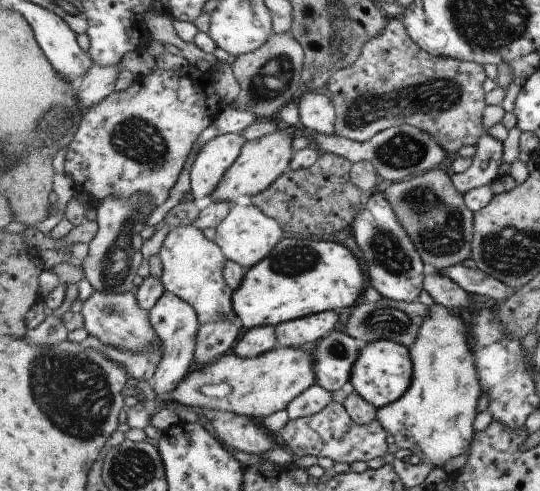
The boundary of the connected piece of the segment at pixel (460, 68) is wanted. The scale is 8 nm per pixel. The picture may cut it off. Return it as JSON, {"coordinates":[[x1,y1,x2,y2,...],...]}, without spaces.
{"coordinates":[[391,17,380,36,369,40,363,56,348,68,339,70,328,82,329,97,337,112,336,135,365,143,383,130,409,124,434,136,449,157,464,146,477,145,486,134,484,110,488,108,484,82,488,80,486,68,477,62,430,54,408,34,401,17]]}

